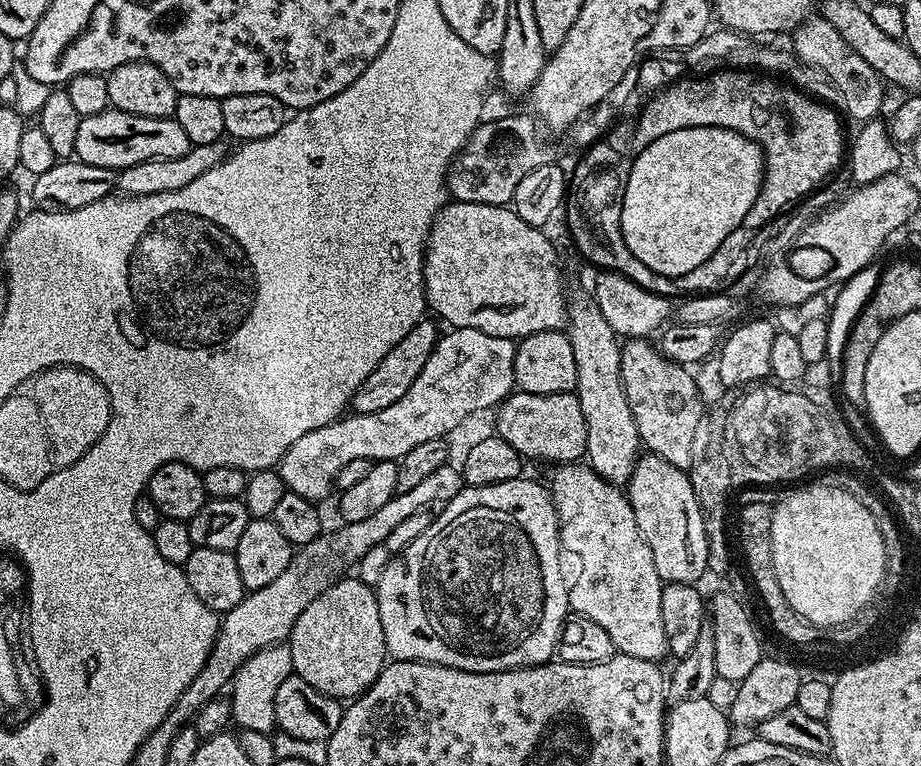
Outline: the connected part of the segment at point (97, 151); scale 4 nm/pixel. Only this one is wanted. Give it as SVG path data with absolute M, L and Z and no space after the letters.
M109 110L81 119L74 156L90 166L119 170L147 160L182 158L192 146L190 138L186 138L186 133L183 132L182 126L178 126L175 118L142 118Z

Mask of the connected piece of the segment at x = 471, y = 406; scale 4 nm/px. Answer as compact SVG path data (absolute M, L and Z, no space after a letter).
M452 328L445 331L440 339L436 341L434 350L430 354L430 358L426 358L426 366L422 366L422 374L418 374L418 378L414 378L414 386L410 386L410 390L406 390L406 394L402 394L402 398L398 398L398 402L392 403L391 406L386 406L386 410L378 410L374 414L362 414L357 412L355 414L345 415L343 418L322 426L318 430L310 430L310 434L302 434L302 438L298 438L298 442L294 442L294 446L290 446L290 450L286 450L286 454L278 461L278 471L282 482L287 491L298 494L302 498L311 500L313 502L321 502L328 496L328 491L333 491L336 476L348 462L356 458L371 460L373 462L378 460L394 460L399 461L400 457L405 456L410 450L414 450L414 446L422 446L422 442L430 442L431 440L438 440L447 437L447 432L452 432L459 426L463 420L471 418L475 412L484 412L487 408L495 409L499 406L509 395L514 391L516 379L514 378L514 358L516 357L517 341L507 340L506 338L498 338L494 334L482 334L482 330L470 330L469 328Z

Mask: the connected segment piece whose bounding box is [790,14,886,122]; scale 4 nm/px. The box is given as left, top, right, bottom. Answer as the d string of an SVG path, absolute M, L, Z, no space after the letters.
M810 14L791 33L790 39L796 47L794 56L808 68L813 68L816 72L821 72L826 79L832 83L834 91L840 95L839 107L849 112L856 119L856 122L875 120L881 115L883 102L885 100L885 83L877 75L876 71L866 63L866 58L862 54L856 53L834 26L826 22L822 14Z

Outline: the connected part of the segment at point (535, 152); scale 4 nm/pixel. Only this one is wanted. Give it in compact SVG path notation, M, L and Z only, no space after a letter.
M527 115L485 119L473 130L468 143L452 161L446 177L446 191L453 201L511 205L518 182L522 182L530 170L538 170L538 166L546 166L557 159L555 146L536 129L537 117Z

